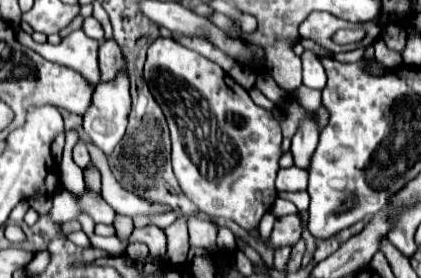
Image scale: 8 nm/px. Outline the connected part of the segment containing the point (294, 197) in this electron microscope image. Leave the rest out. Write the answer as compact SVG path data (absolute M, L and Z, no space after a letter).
M302 191L302 193L282 192L279 197L292 201L298 207L298 211L308 209L308 193L306 191Z

